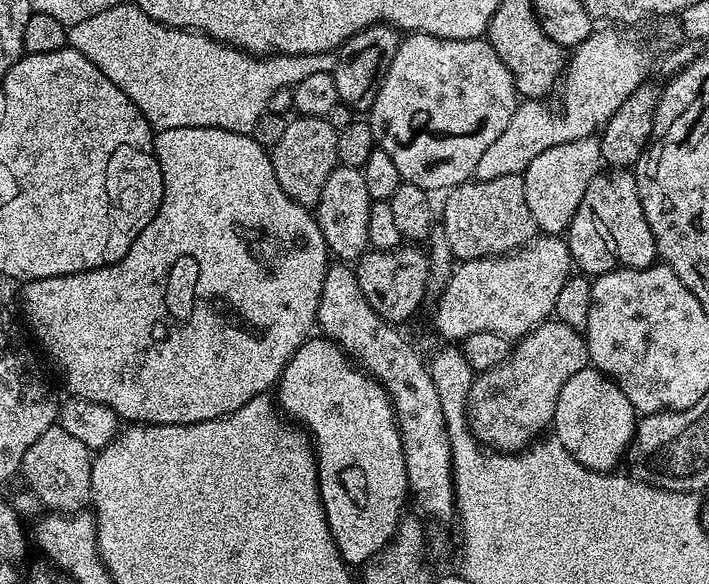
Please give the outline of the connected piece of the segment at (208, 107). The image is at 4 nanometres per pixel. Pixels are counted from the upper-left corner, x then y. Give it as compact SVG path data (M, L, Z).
M122 2L94 14L82 22L69 25L69 47L78 50L82 58L90 58L134 106L146 118L146 122L156 132L174 130L182 126L202 126L203 128L221 128L249 135L258 126L258 118L268 111L270 98L283 88L293 89L310 74L332 72L338 59L336 52L322 54L298 54L297 56L253 56L241 48L233 48L203 32L193 32L187 28L171 28L154 18L150 18L134 2Z

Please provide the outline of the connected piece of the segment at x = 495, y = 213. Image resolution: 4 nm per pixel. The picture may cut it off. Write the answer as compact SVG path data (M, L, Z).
M523 175L493 180L473 178L467 184L451 189L444 198L442 223L446 238L450 238L450 250L456 255L457 261L503 256L506 252L516 251L537 235L534 218L526 206Z

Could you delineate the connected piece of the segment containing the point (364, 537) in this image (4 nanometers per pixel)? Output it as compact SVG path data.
M309 338L305 340L303 346L296 351L290 358L290 362L285 366L284 372L278 381L278 389L280 388L278 408L289 421L295 422L297 425L303 426L306 429L316 450L316 469L318 470L318 478L320 479L320 497L324 503L324 513L328 519L328 525L332 531L334 542L338 546L342 558L349 566L356 566L356 564L357 566L363 566L369 560L374 559L396 536L401 519L405 515L404 503L409 503L410 500L408 478L406 476L406 458L402 450L400 428L396 425L396 411L392 409L392 400L386 394L383 386L373 376L369 376L363 368L349 360L348 355L337 344L332 343L327 338L316 339Z

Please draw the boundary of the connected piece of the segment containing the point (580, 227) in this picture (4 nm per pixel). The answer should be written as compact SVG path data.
M604 170L592 179L569 222L566 239L573 265L592 278L615 268L648 268L658 260L656 239L638 198L636 178L628 170Z

